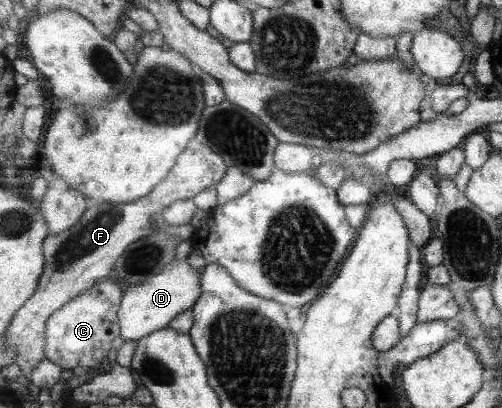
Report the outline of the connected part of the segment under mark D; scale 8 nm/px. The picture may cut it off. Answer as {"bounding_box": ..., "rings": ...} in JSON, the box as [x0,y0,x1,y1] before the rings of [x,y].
{"bounding_box":[120,259,202,342],"rings":[[[186,259],[175,260],[163,273],[150,277],[142,285],[127,289],[120,303],[120,337],[125,341],[138,342],[157,330],[169,327],[180,313],[191,310],[201,297],[202,273],[202,268],[195,270]]]}

